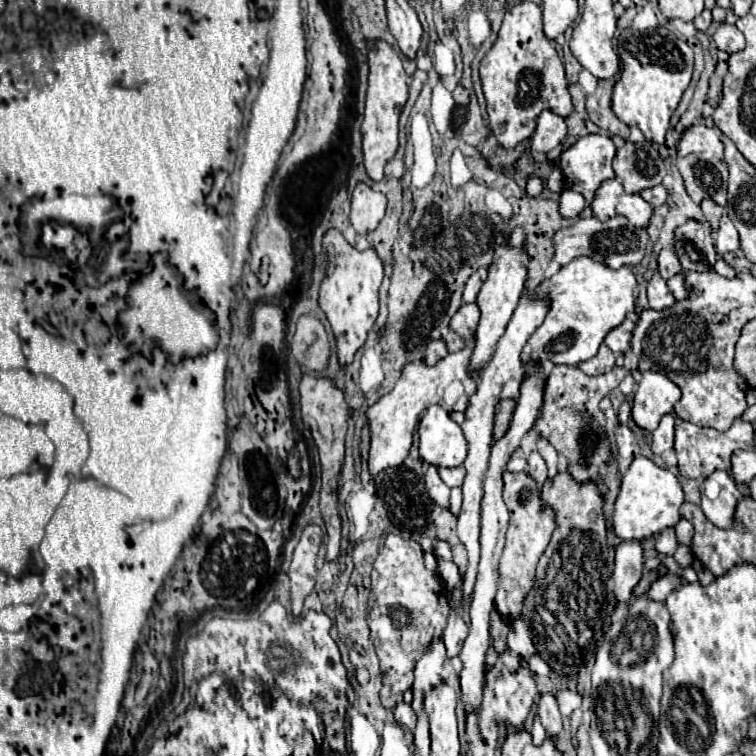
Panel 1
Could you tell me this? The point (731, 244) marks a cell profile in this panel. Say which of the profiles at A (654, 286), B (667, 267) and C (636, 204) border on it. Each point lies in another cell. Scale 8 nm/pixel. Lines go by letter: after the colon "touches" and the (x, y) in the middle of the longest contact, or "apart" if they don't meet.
A: apart
B: apart
C: apart

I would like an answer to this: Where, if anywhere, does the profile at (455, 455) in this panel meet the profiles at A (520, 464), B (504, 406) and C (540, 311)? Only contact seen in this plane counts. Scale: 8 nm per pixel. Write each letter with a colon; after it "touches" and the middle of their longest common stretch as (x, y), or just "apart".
A: apart
B: apart
C: touches (466, 443)

